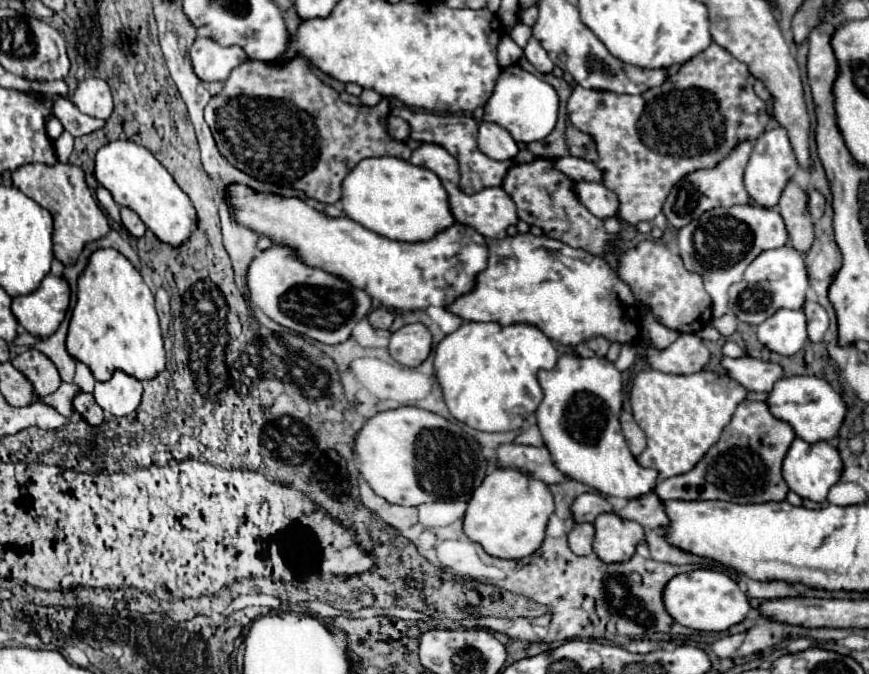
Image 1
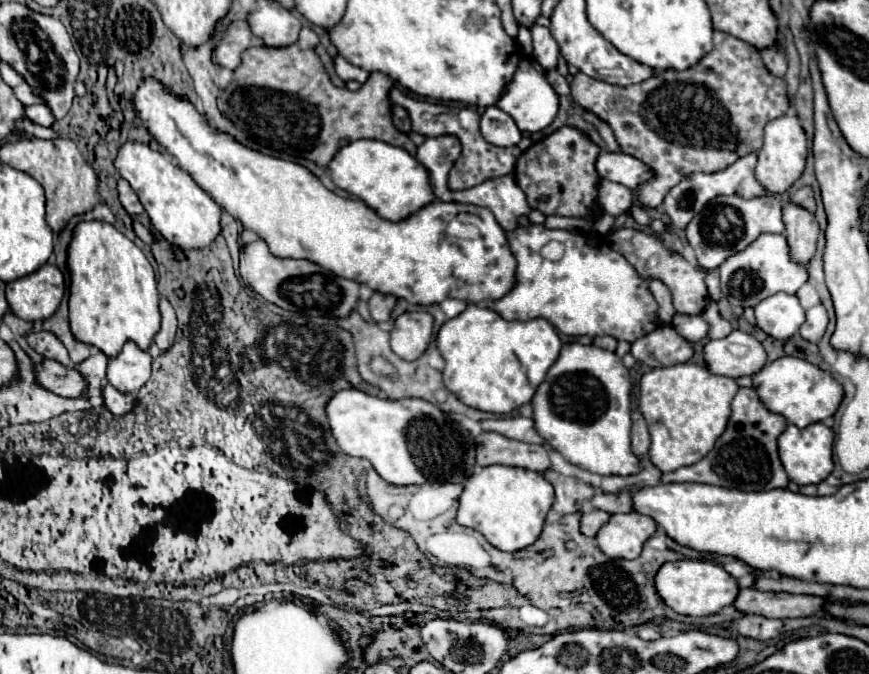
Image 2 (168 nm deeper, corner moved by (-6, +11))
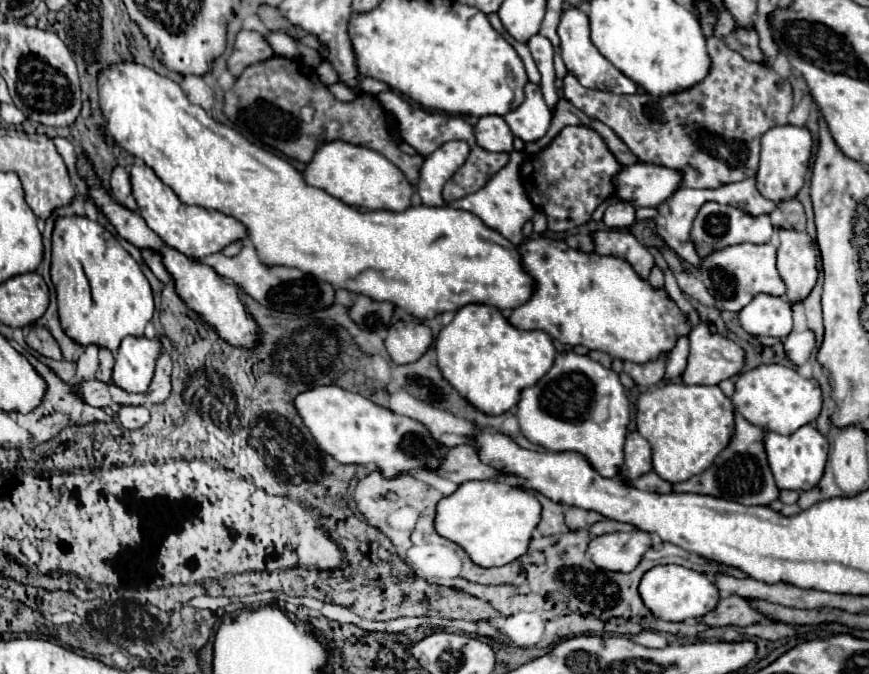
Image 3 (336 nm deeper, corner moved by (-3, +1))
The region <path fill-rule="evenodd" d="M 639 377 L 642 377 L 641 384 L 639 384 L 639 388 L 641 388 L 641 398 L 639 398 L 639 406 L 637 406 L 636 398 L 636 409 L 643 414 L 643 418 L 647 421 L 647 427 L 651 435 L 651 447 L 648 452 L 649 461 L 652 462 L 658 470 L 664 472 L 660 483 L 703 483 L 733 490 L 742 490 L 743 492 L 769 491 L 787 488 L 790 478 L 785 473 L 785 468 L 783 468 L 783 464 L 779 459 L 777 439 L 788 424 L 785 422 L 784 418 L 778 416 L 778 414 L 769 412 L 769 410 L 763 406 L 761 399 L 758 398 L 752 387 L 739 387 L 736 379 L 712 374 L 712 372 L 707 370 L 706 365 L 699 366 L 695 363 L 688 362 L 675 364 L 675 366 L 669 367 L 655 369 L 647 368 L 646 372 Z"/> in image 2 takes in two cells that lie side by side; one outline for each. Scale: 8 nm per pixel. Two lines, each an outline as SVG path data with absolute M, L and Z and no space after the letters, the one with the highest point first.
M688 362L669 367L647 368L646 372L639 377L642 377L639 384L641 398L639 398L639 406L637 406L636 398L636 409L643 414L651 435L649 461L658 470L666 473L678 470L682 466L691 466L705 458L729 423L732 413L731 401L739 390L736 379L712 374L707 370L706 365L699 366Z
M739 387L737 394L731 401L732 413L729 423L721 437L715 442L709 454L691 466L682 466L673 472L663 473L660 483L703 483L743 492L769 491L786 489L790 478L785 473L785 468L779 459L777 439L787 427L787 422L778 414L769 412L761 403L752 387Z

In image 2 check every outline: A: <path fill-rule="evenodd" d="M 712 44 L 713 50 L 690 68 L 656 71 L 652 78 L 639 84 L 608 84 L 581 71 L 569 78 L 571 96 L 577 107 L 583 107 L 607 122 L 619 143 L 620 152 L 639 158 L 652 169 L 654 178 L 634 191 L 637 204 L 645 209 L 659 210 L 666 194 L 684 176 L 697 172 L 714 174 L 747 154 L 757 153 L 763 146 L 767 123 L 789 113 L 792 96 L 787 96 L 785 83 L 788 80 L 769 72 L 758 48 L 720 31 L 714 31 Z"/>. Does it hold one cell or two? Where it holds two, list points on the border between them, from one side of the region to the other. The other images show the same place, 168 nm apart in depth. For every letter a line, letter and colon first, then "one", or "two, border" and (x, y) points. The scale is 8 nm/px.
A: one

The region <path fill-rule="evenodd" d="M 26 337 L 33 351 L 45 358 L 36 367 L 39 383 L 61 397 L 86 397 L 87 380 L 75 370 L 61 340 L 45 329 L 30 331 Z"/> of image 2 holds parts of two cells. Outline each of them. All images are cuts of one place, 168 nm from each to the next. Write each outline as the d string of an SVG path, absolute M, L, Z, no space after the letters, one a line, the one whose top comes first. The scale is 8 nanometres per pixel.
M43 329L37 332L30 331L26 337L33 351L41 354L45 359L57 360L63 366L73 365L65 346L55 334Z
M43 359L36 367L37 380L46 390L66 398L86 397L87 380L73 365L63 366L53 359Z

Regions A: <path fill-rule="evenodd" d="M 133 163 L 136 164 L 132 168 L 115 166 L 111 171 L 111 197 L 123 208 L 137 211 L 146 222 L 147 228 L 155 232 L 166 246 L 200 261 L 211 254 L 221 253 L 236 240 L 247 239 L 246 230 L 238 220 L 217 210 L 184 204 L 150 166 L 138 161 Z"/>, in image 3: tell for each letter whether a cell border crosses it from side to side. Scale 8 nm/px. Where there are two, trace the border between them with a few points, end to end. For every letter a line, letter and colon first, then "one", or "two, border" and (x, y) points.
A: two, border (128, 168), (130, 195), (134, 199), (137, 210)

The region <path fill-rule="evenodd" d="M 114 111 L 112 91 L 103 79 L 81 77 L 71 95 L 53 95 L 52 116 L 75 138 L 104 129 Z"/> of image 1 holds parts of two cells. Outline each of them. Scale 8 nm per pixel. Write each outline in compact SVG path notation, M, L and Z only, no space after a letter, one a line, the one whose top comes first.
M81 77L75 91L63 97L88 117L109 120L114 111L114 99L109 84L97 77Z
M53 95L52 116L61 121L73 138L89 135L97 129L104 129L106 125L106 120L88 117L80 112L71 101L58 95Z

